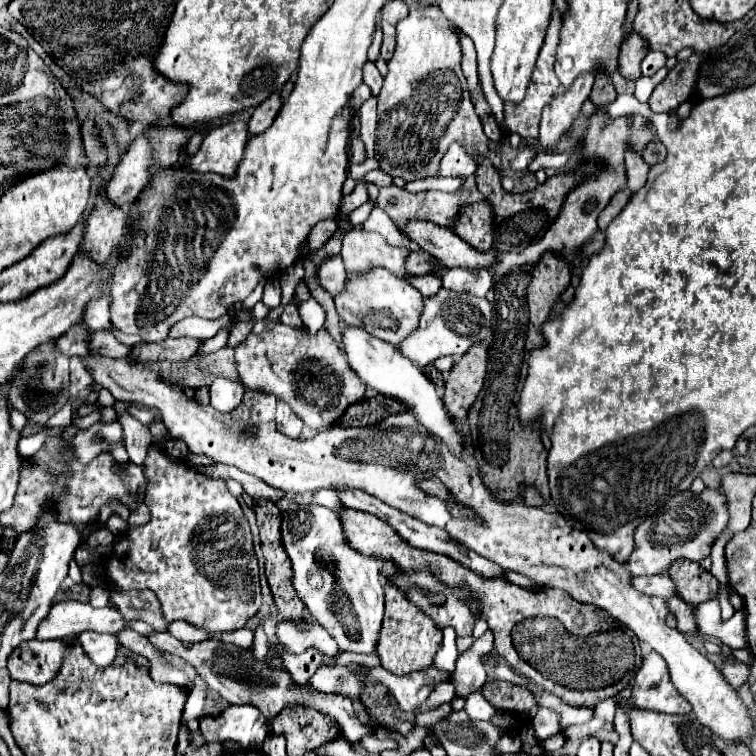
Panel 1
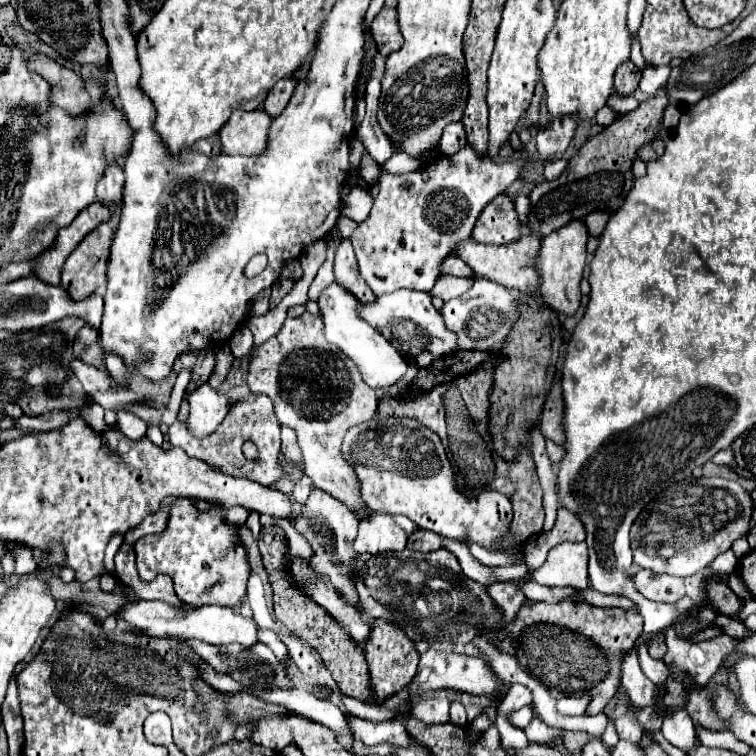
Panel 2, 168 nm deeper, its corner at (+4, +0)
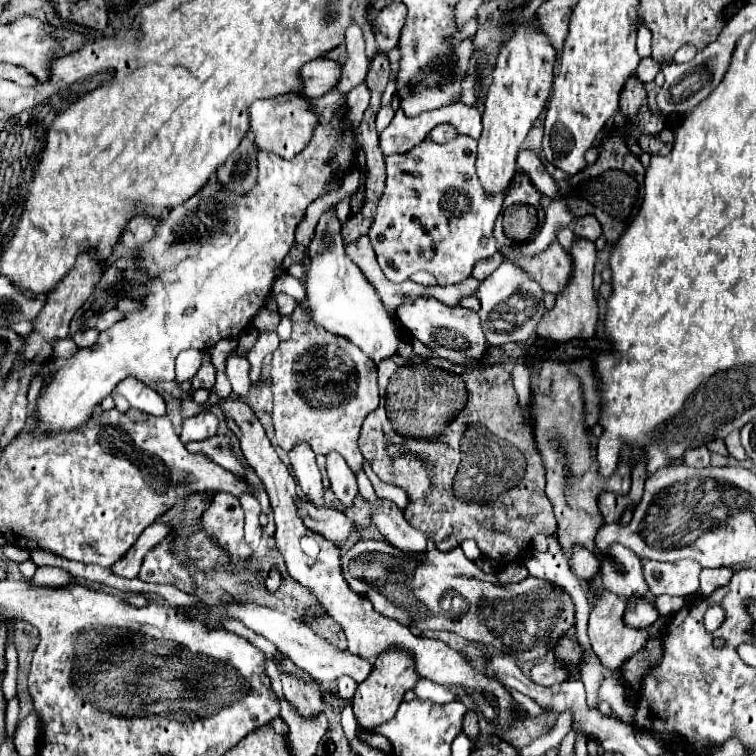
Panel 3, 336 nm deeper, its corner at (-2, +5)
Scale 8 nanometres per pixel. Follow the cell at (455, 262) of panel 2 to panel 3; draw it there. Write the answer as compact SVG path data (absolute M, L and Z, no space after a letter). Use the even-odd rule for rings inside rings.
M495 253L493 257L479 261L479 263L473 267L471 277L473 277L473 279L477 279L477 281L483 281L483 279L485 279L485 277L489 277L489 275L495 271L495 267L497 267L497 265L501 265L501 263L503 263L503 255L501 255L501 253Z

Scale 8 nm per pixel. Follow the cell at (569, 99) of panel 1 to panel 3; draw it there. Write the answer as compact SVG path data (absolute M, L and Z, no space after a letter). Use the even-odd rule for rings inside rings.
M459 135L449 143L437 145L423 141L407 153L385 157L387 165L387 185L385 193L377 203L373 223L369 227L369 239L375 249L381 271L393 283L407 281L415 271L429 271L437 277L439 285L461 283L471 275L473 263L491 257L497 251L497 241L493 237L493 223L501 213L505 193L489 195L477 177L477 141Z

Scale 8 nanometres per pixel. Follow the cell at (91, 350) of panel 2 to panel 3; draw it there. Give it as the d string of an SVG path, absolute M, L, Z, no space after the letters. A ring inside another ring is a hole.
M85 329L85 331L77 331L75 335L73 335L73 341L77 343L77 347L81 347L81 349L85 349L85 347L91 347L95 341L97 341L97 331L95 329Z

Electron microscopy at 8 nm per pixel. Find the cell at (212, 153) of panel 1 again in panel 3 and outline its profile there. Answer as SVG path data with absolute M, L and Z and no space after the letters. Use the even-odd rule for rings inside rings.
M297 93L255 101L249 107L249 133L253 135L253 143L257 149L275 153L283 159L293 159L309 143L315 125L317 117L309 111L309 101L301 99Z

